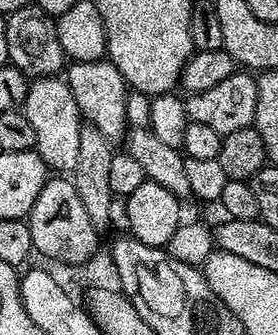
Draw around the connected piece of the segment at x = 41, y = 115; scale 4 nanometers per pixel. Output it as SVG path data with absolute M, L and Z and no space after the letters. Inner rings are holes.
M59 76L32 79L31 89L21 111L29 118L33 126L34 151L38 152L40 158L47 163L48 169L55 174L74 173L83 124L79 115L79 107L69 90L66 79Z

